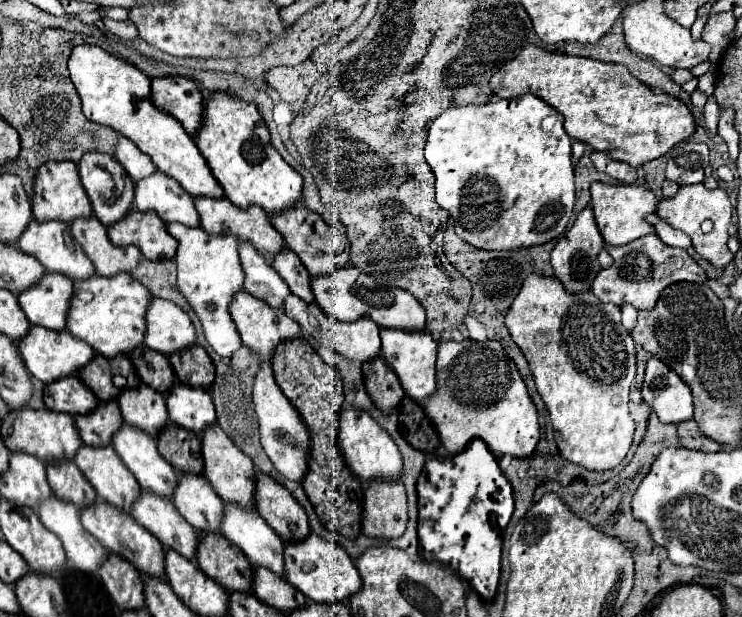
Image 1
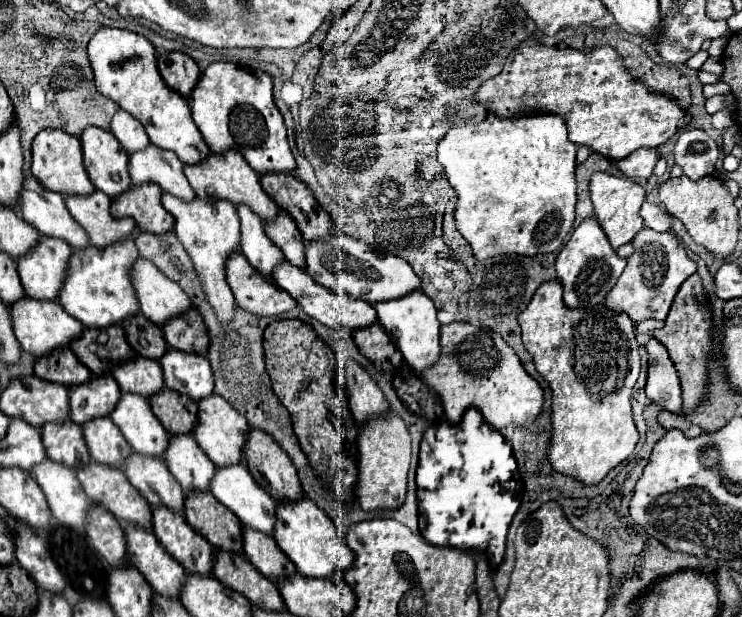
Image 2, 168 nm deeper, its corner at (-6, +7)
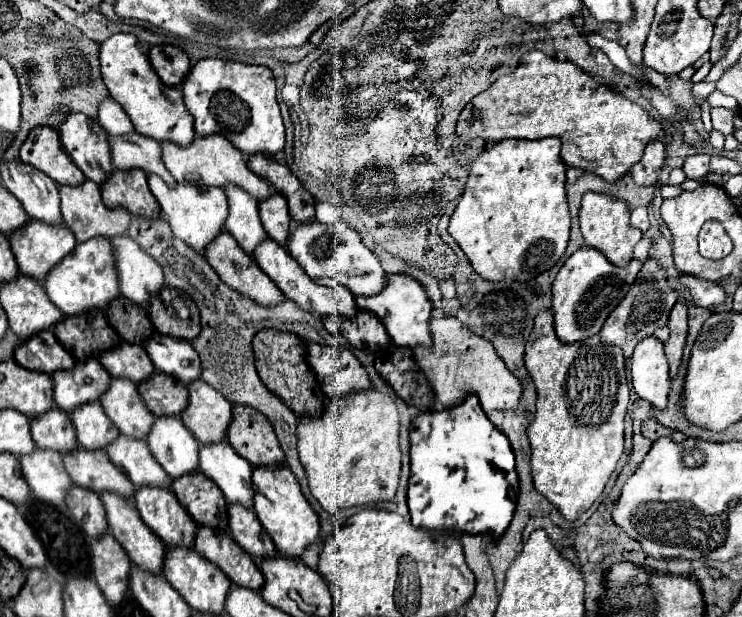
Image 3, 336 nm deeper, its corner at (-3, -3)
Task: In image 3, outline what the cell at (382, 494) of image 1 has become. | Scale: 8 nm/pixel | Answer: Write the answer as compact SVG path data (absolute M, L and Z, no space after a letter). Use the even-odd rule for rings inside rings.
M375 388L335 398L327 412L321 418L301 418L297 426L299 436L299 456L301 464L309 478L311 494L319 500L319 504L335 514L337 508L351 508L351 506L363 506L363 504L375 504L375 502L387 502L395 498L399 474L401 474L401 448L399 448L399 414L395 402L387 396L377 392Z

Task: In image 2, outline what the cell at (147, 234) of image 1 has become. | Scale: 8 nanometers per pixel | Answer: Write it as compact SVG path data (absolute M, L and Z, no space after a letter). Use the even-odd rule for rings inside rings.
M146 182L142 186L132 184L126 194L120 194L120 198L112 200L110 212L114 218L132 216L144 232L164 234L174 228L174 218L168 210L164 210L160 196L162 188L158 188L154 182Z

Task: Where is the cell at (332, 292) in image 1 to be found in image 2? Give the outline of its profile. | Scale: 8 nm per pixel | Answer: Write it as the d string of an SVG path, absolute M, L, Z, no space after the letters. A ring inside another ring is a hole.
M332 234L326 238L328 242L312 240L304 242L306 246L306 272L314 278L314 282L336 290L336 292L348 292L354 298L362 298L366 302L386 302L400 298L416 288L420 288L420 280L410 268L408 262L402 258L396 258L394 254L380 254L370 244L356 240L348 234Z

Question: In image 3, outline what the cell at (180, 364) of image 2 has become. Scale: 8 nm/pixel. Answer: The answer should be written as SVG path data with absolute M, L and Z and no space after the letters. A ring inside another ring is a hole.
M151 336L145 350L161 374L167 374L179 380L185 386L191 386L201 378L201 360L191 344L181 340L167 340L167 336Z

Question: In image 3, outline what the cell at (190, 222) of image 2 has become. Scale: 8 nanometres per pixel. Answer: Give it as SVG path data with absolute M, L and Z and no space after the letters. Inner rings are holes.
M149 176L149 188L157 198L163 216L167 218L173 236L191 246L199 256L205 254L205 248L225 230L229 206L227 196L221 188L195 188L191 184L177 184L177 188L167 188L159 176Z

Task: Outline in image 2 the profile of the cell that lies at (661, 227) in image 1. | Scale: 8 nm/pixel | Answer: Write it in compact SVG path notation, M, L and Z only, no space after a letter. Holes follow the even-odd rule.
M644 202L642 208L640 208L640 216L644 220L644 224L656 232L668 232L672 222L670 222L670 216L656 204L650 204L650 202Z

